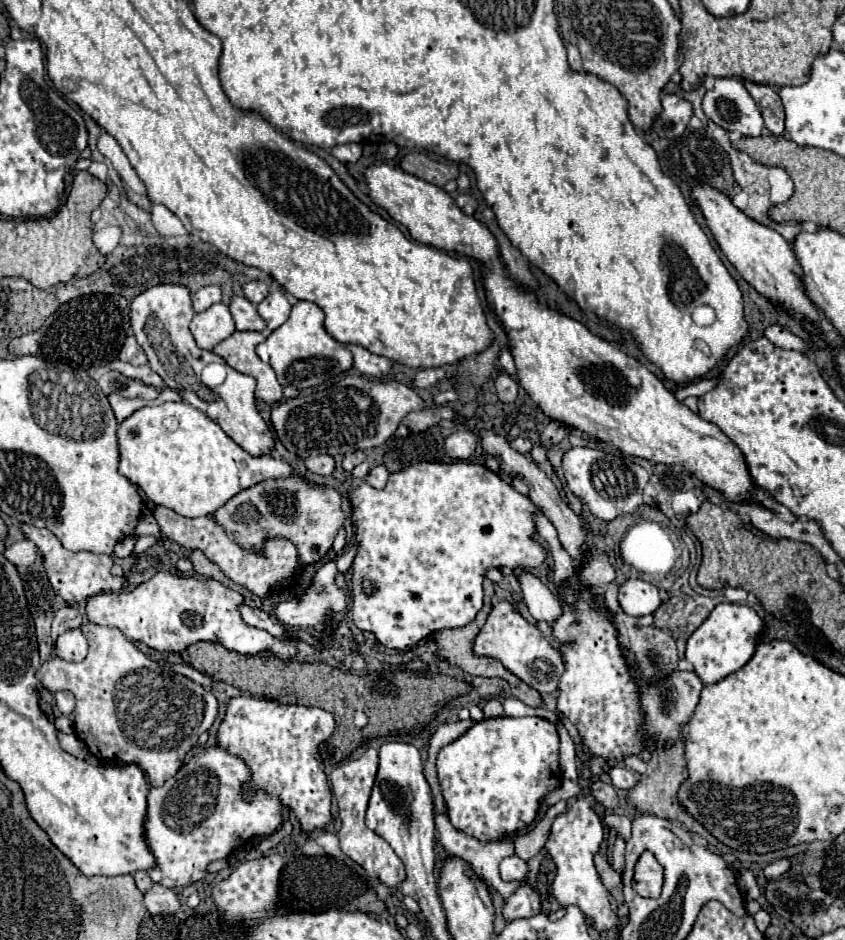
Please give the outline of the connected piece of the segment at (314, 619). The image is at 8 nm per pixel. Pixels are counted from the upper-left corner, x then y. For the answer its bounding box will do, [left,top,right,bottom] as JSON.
[274,561,348,627]

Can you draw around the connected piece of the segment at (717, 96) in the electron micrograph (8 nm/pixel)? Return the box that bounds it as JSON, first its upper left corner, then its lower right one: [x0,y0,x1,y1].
[702,79,764,137]

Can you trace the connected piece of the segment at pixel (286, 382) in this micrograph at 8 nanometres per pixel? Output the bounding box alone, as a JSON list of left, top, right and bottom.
[256,301,352,389]

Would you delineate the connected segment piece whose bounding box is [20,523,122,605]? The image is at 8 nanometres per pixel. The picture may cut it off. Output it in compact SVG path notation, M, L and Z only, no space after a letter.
M20 525L20 531L26 539L30 539L42 553L44 559L44 569L48 573L50 585L54 587L54 591L68 603L68 605L78 605L80 601L86 601L88 597L94 597L98 593L106 593L106 591L122 591L122 579L114 577L110 573L114 561L110 555L96 555L96 553L88 553L88 551L80 551L80 553L72 553L68 549L64 549L60 545L60 541L48 531L48 529L38 529L32 525Z

